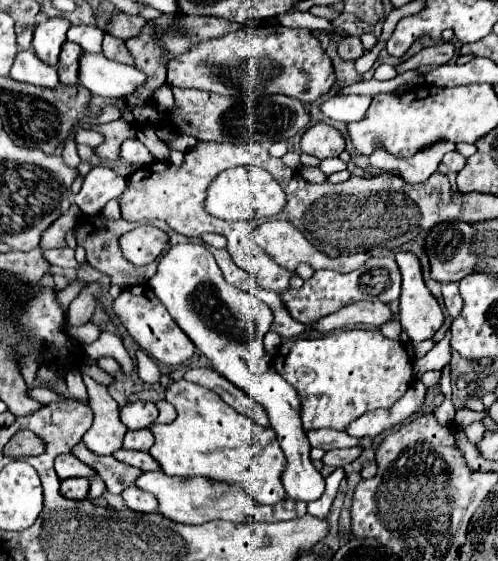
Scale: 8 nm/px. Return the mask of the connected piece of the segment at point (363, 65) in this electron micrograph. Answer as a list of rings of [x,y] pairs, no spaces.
[[[379,41],[372,50],[366,53],[366,55],[362,55],[360,59],[354,61],[354,67],[356,67],[356,71],[358,71],[360,75],[364,75],[364,73],[374,65],[380,51],[385,48],[385,45],[385,41]]]

